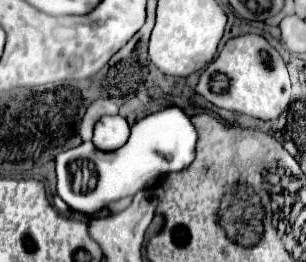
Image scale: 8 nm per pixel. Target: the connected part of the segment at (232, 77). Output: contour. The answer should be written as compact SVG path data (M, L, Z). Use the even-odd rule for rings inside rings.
M244 34L224 44L218 58L202 72L196 92L218 108L260 120L274 120L290 104L290 76L282 56L264 36Z

